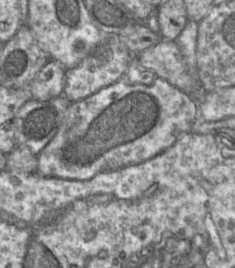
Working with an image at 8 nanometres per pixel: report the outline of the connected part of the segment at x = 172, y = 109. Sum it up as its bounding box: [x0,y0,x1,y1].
[36,76,199,180]

